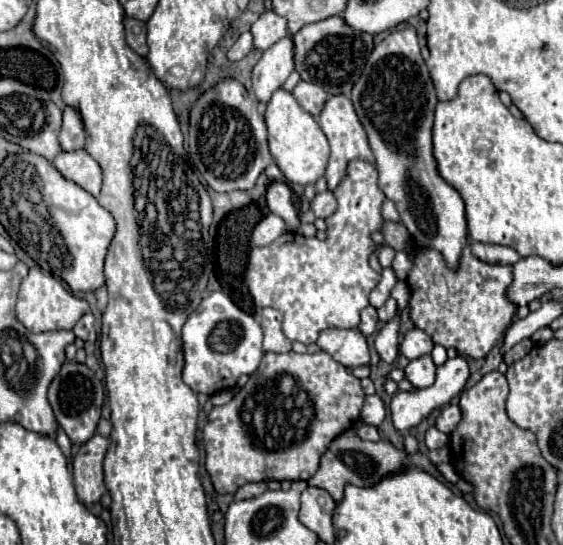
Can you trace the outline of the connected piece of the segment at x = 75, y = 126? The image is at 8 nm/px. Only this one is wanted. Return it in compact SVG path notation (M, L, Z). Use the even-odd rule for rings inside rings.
M66 107L64 109L64 123L62 123L62 129L58 135L60 149L62 151L76 151L76 149L84 147L84 141L86 141L86 131L80 121L80 115L76 113L76 109Z

